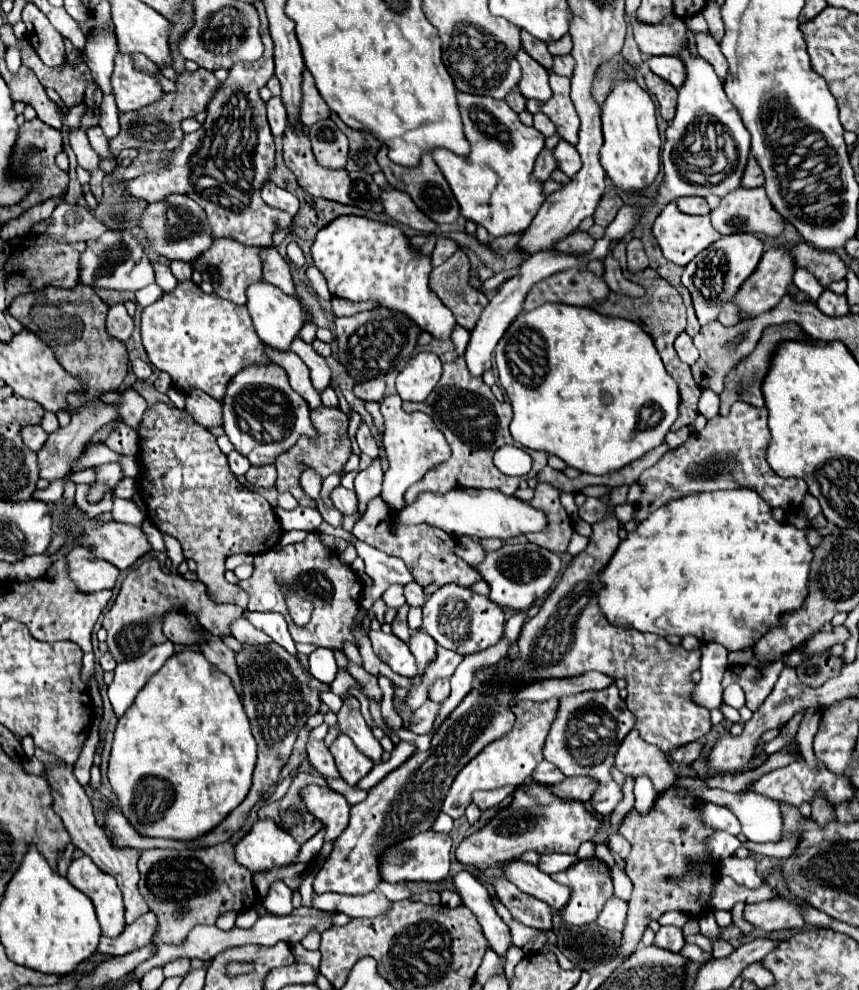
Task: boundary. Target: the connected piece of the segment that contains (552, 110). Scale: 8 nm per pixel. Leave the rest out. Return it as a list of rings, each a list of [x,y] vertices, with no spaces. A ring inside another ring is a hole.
[[[551,74],[549,80],[551,80],[553,96],[547,102],[529,100],[527,110],[531,114],[537,114],[537,112],[547,114],[553,120],[553,124],[557,126],[557,134],[575,146],[577,144],[577,132],[579,132],[579,116],[577,116],[575,106],[569,98],[571,82],[569,82],[569,78],[557,76],[557,74]]]

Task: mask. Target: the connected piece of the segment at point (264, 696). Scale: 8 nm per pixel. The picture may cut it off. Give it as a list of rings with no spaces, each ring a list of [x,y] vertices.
[[[247,644],[247,650],[237,654],[237,666],[243,680],[243,692],[245,692],[243,706],[251,724],[253,738],[257,740],[257,766],[253,772],[253,786],[247,798],[243,800],[243,804],[237,806],[215,830],[197,838],[195,842],[201,846],[221,844],[241,830],[241,826],[249,816],[249,810],[277,784],[281,768],[289,760],[289,754],[299,730],[315,712],[319,712],[319,704],[321,704],[319,694],[329,690],[327,684],[315,680],[309,672],[305,672],[301,662],[291,654],[287,654],[279,644],[269,644],[269,646]]]

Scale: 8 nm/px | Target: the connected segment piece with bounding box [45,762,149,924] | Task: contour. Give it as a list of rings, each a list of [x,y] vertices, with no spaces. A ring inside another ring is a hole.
[[[65,762],[45,764],[45,780],[47,780],[51,794],[53,794],[51,796],[53,798],[53,810],[63,820],[65,830],[71,836],[71,842],[75,844],[75,848],[83,850],[101,872],[105,872],[105,874],[109,874],[117,880],[117,886],[123,892],[123,900],[125,900],[125,920],[127,920],[127,924],[135,922],[141,914],[149,912],[149,906],[145,904],[145,900],[143,900],[143,896],[139,894],[139,888],[137,888],[137,882],[139,882],[139,870],[137,870],[139,852],[137,850],[117,850],[117,848],[111,846],[109,836],[95,822],[91,802],[89,802],[89,798],[83,790],[83,786],[77,782],[77,778],[73,774],[73,764],[65,764]]]

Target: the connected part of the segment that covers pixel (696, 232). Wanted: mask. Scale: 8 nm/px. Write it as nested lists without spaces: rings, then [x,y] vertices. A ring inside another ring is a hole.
[[[675,202],[667,204],[657,216],[653,234],[663,250],[663,256],[679,266],[687,266],[699,252],[721,238],[721,234],[711,226],[709,216],[683,214]]]

